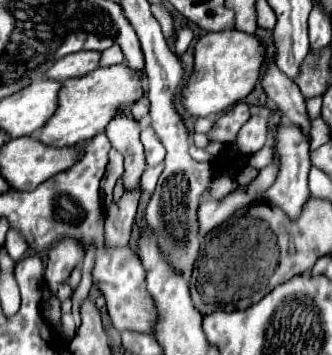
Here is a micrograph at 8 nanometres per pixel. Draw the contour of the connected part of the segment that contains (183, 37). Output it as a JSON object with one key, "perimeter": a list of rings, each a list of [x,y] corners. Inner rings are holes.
{"perimeter":[[[182,26],[182,28],[178,28],[176,30],[176,40],[178,40],[178,44],[176,44],[176,52],[186,52],[186,48],[190,46],[190,42],[192,42],[192,38],[194,38],[194,32],[192,32],[192,28],[190,26]]]}

